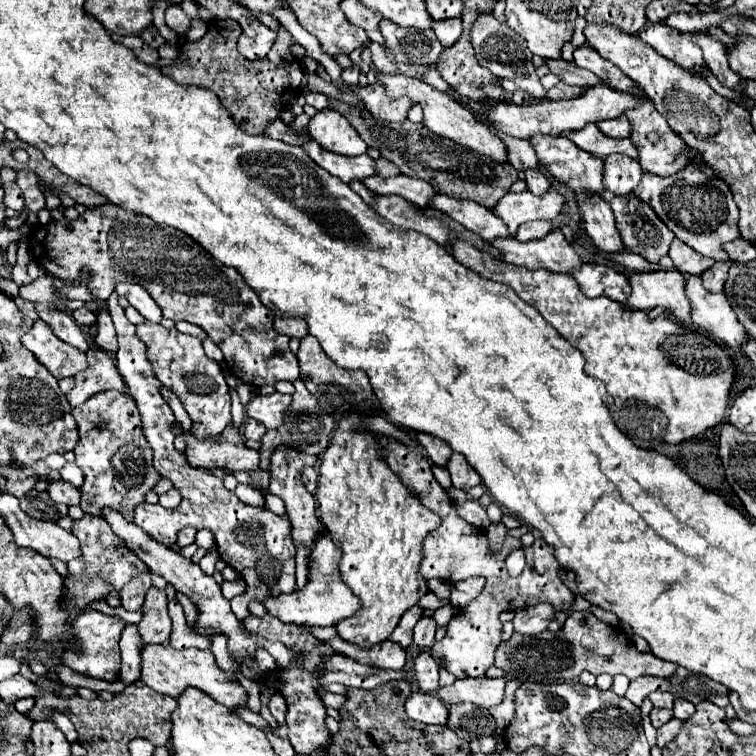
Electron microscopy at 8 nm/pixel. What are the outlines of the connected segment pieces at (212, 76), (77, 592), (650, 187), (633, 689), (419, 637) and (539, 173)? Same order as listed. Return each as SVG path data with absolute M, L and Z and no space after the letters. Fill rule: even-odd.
M214 18L210 24L208 24L208 32L202 40L198 42L184 42L180 46L182 54L186 56L184 62L178 62L174 66L164 66L160 68L160 72L164 76L170 76L174 82L182 84L182 86L200 86L200 88L206 88L206 90L214 90L214 94L218 96L220 104L230 112L230 116L234 118L236 126L240 130L244 130L246 134L252 134L252 136L258 136L258 134L264 134L268 124L278 120L280 118L280 112L292 102L292 98L296 96L296 92L300 90L302 86L302 78L304 78L304 70L302 70L302 64L292 56L290 52L290 46L294 44L294 38L292 34L286 30L286 26L278 26L276 28L276 40L274 40L274 46L272 50L268 52L266 58L262 60L248 60L244 58L238 48L236 48L236 42L238 42L238 36L240 36L240 24L234 22L234 20L218 20Z
M84 516L80 520L74 520L72 534L80 540L82 554L68 562L68 574L64 576L64 602L62 606L72 610L88 610L94 600L106 600L106 596L114 590L120 592L124 584L128 584L134 576L148 572L148 566L126 546L122 538L118 538L110 524L104 518L98 516Z
M686 166L684 170L672 176L656 176L650 172L642 174L640 184L634 190L644 202L652 204L660 220L690 248L698 250L702 256L708 256L716 262L728 262L724 244L740 238L738 232L738 206L728 184L720 178L708 178L700 166Z
M640 676L640 678L636 678L636 680L630 682L630 688L628 688L628 692L626 692L626 698L628 698L632 704L640 706L642 700L644 700L650 692L654 692L654 690L668 690L666 680L664 680L664 678L652 678L652 676Z
M422 616L418 624L414 626L414 642L420 648L430 648L434 644L434 632L436 632L436 622L432 616Z
M532 168L526 174L526 184L528 184L528 190L534 192L534 194L544 194L544 190L548 190L548 186L552 184L550 182L550 176L542 170L542 168Z

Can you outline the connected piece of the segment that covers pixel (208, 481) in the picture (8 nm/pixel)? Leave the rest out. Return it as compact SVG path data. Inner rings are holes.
M110 294L108 298L110 316L114 320L118 332L118 352L116 352L116 366L122 374L124 382L128 384L128 394L134 398L142 422L144 422L144 436L154 452L154 468L172 480L173 486L180 490L182 502L174 510L166 510L160 504L140 504L136 506L134 524L144 528L144 532L152 534L158 542L172 544L176 542L176 534L186 526L208 528L220 552L220 558L230 564L246 582L246 592L232 600L232 612L238 620L250 616L248 604L252 600L264 602L270 596L278 596L284 592L292 592L296 588L294 576L294 542L292 542L292 528L286 516L276 516L270 510L252 508L242 504L234 492L224 488L222 480L214 474L208 474L204 468L192 468L184 454L174 448L174 414L170 406L160 396L160 382L152 370L152 362L146 356L146 344L138 338L136 326L128 322L124 310L118 304L118 294Z

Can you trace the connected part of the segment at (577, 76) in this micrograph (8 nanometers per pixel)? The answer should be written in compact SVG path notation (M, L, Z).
M552 60L550 72L560 76L562 82L572 84L572 86L596 86L596 84L600 84L600 78L596 78L592 72L578 68L578 66L572 66L566 60Z

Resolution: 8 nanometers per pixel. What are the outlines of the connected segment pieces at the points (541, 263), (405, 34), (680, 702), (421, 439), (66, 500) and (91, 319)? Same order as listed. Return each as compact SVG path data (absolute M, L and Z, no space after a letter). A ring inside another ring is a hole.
M560 228L550 230L544 238L532 242L518 242L516 238L504 238L492 242L506 262L524 266L528 270L548 270L558 274L570 274L584 262L572 248L572 244L562 236Z
M382 20L380 32L386 40L390 56L394 58L394 62L400 64L416 64L416 66L436 64L440 50L444 50L430 28L428 30L404 28L392 20Z
M676 698L676 702L674 702L674 716L676 716L676 718L686 720L686 718L692 716L692 712L694 712L694 704L690 704L690 702L684 700L684 698Z
M418 434L418 444L424 448L426 456L432 460L432 464L436 466L446 466L450 456L452 456L452 448L448 446L448 442L434 438L430 434Z
M62 478L48 484L48 494L54 502L66 504L66 506L74 506L80 502L80 490Z
M78 308L72 312L72 318L78 322L78 324L86 324L86 326L92 326L96 324L96 314L88 308Z

